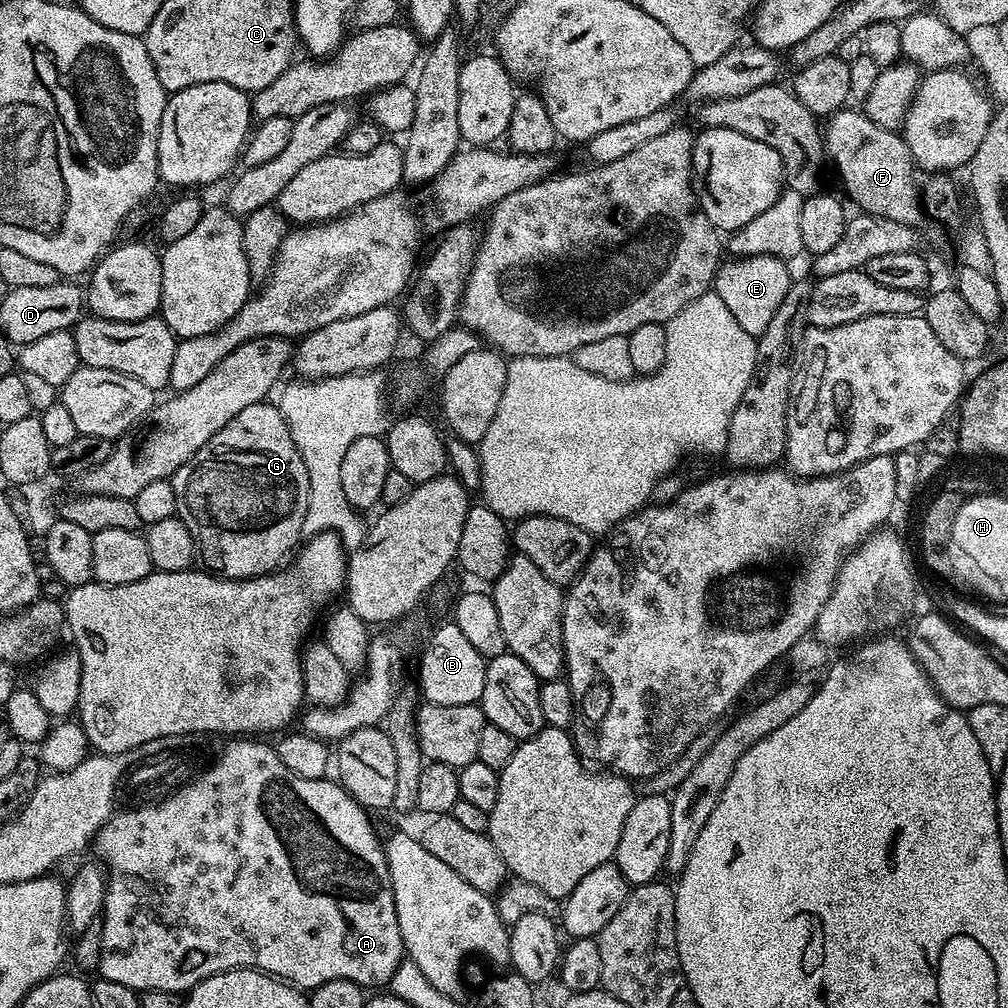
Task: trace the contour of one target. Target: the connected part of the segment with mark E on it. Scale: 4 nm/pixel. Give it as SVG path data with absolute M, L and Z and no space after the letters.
M741 256L728 258L716 269L714 291L722 302L726 302L726 310L734 314L738 326L746 330L746 334L759 338L770 326L778 306L782 306L782 298L790 290L794 276L788 273L789 265L776 256Z

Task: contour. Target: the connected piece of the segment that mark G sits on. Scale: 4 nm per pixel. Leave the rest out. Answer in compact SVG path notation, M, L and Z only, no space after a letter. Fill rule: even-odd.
M261 402L254 406L246 406L238 418L234 418L202 450L198 450L193 458L190 458L171 477L175 490L176 513L183 524L190 530L191 537L195 540L197 561L203 569L224 577L225 580L249 580L251 576L266 576L269 572L275 572L281 567L284 555L295 549L302 540L302 522L306 518L306 506L308 505L308 479L306 478L306 462L302 462L302 454L298 454L298 446L294 446L294 438L286 426L286 418L282 418L279 407L272 402ZM204 512L208 512L208 528L204 528Z

